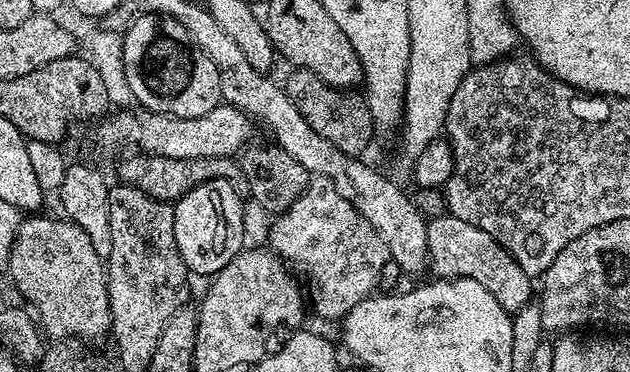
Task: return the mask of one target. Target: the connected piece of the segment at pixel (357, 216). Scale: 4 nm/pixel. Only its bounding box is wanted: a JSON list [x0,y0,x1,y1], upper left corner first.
[269,175,391,321]

